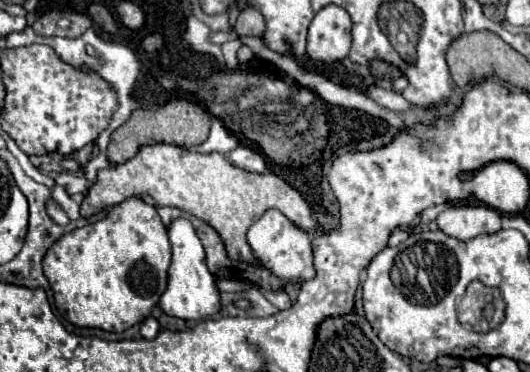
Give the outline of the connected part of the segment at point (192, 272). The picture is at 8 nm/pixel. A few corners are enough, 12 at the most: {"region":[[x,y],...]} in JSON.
{"region":[[188,219],[168,227],[166,315],[214,315],[220,291]]}

